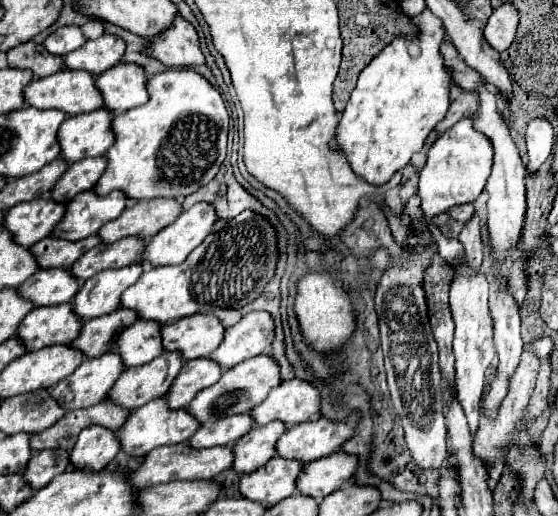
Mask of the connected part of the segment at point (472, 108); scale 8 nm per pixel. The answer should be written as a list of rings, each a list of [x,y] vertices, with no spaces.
[[[464,92],[464,94],[460,94],[456,100],[450,102],[450,108],[448,108],[444,120],[438,122],[438,126],[436,126],[434,130],[436,130],[438,134],[444,134],[444,132],[446,132],[448,128],[452,128],[458,120],[474,116],[476,110],[478,110],[478,96],[474,96],[474,94],[470,94],[470,92]]]

